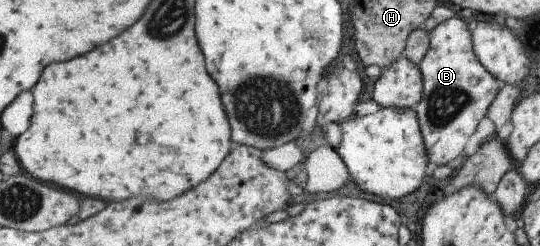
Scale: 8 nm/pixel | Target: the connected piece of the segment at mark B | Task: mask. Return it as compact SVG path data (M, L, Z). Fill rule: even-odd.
M450 16L427 30L428 48L418 64L422 96L412 109L422 133L429 168L432 169L452 162L462 153L466 140L474 134L499 89L496 79L476 60L470 29L463 19Z

